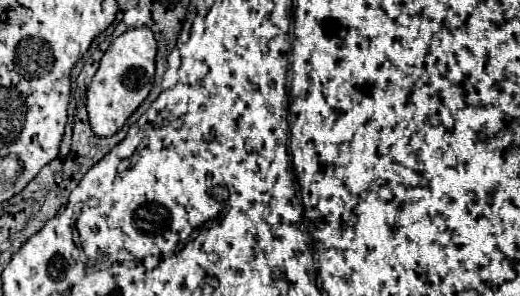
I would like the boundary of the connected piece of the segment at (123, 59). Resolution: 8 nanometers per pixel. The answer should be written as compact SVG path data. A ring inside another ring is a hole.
M130 28L118 36L100 60L100 68L94 74L88 86L88 120L96 136L116 134L128 116L144 102L152 88L154 78L154 58L156 58L156 40L148 28Z

